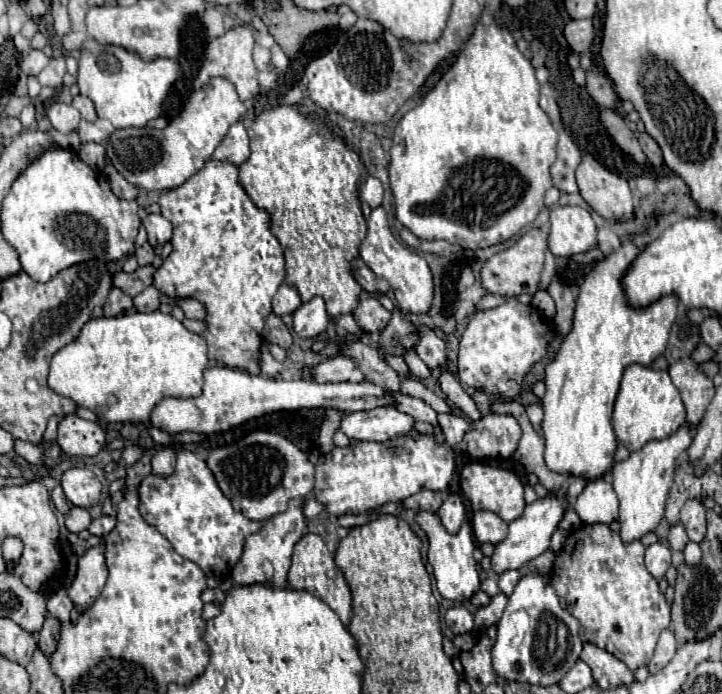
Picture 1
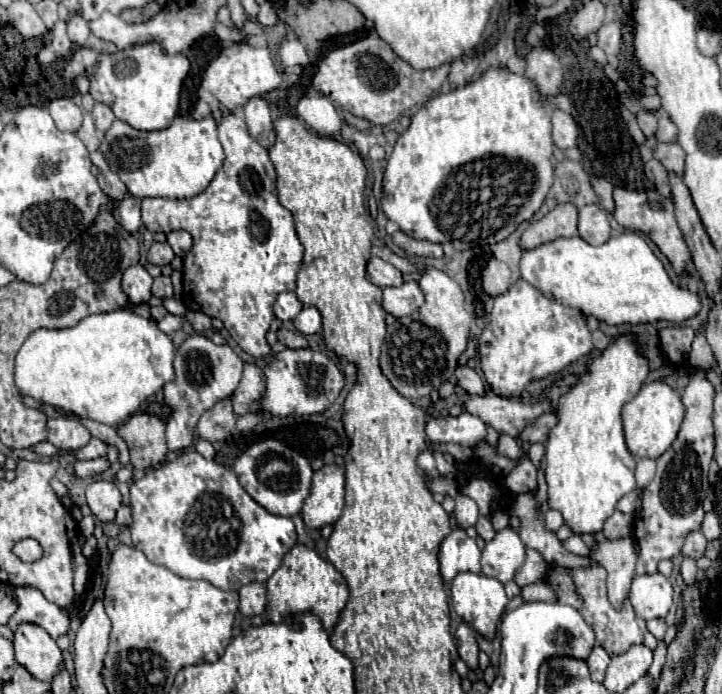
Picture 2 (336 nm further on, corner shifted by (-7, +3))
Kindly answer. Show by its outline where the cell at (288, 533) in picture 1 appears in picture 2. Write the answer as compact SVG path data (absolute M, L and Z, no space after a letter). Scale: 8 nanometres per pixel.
M249 582L239 590L239 610L243 616L263 614L267 608L267 588L265 582Z

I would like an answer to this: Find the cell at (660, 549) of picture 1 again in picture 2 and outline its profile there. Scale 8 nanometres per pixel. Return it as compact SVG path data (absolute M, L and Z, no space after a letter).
M661 572L635 576L631 584L631 604L635 612L645 618L659 618L667 616L671 604L673 604L673 586L669 578L665 578Z

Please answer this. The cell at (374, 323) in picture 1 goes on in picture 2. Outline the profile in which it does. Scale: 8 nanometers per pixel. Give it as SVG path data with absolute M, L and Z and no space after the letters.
M415 280L403 282L397 288L385 288L383 290L383 310L395 318L411 316L415 310L419 310L423 302L423 294Z

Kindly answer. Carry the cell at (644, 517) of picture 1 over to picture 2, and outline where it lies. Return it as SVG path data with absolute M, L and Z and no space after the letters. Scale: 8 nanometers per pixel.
M631 536L599 542L593 558L607 570L607 590L613 606L621 606L629 592L637 564L637 542Z

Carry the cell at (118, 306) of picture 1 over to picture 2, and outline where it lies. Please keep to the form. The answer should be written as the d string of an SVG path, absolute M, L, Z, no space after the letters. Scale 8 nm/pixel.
M135 264L123 272L121 286L123 286L123 292L131 304L149 302L151 284L153 284L153 278L149 276L149 272L141 264Z

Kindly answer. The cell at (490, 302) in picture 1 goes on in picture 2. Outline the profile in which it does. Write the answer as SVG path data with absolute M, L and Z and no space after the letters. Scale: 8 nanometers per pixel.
M633 230L613 236L601 246L591 246L583 238L573 236L573 238L557 238L555 242L539 246L537 250L525 250L521 258L521 278L537 286L537 290L541 290L547 298L553 296L563 306L573 306L583 314L595 316L597 320L603 320L607 324L623 324L623 322L645 324L659 320L681 324L699 314L703 308L701 294L677 286L669 278L665 266L655 256L655 252L645 244L645 238Z

